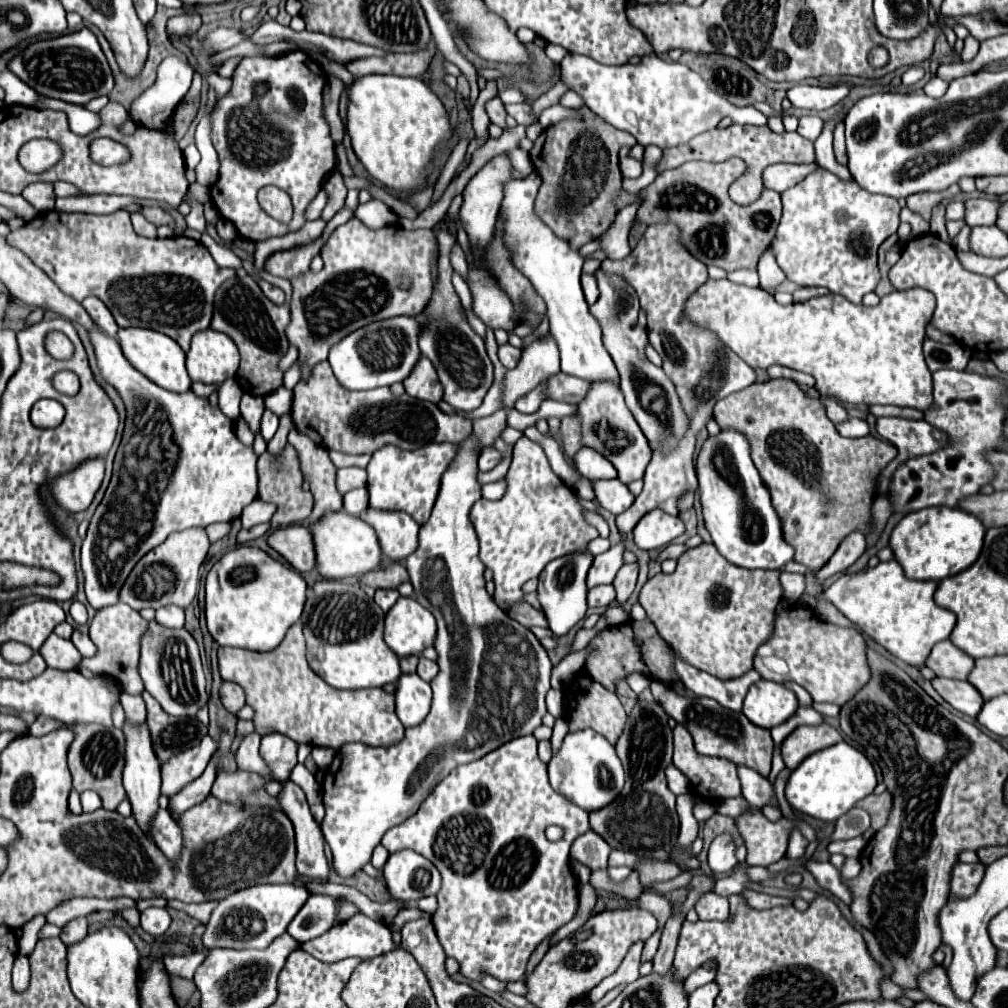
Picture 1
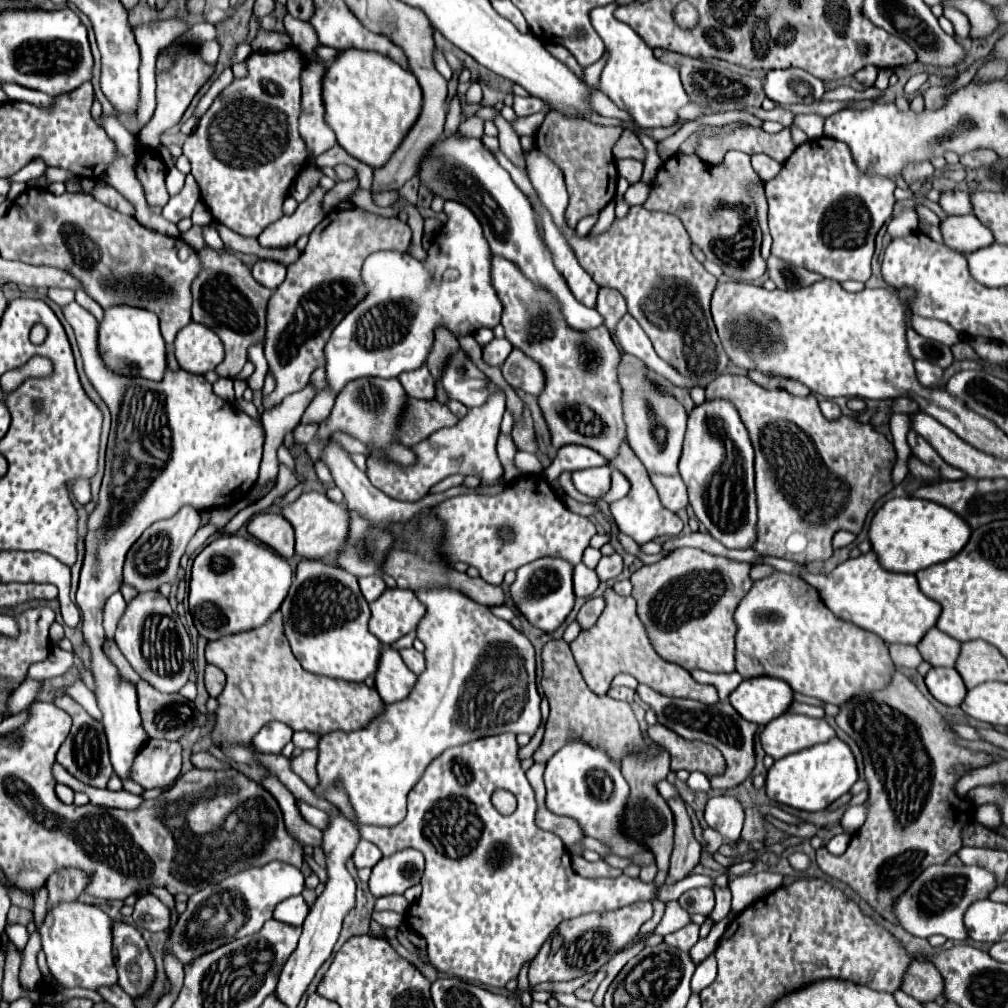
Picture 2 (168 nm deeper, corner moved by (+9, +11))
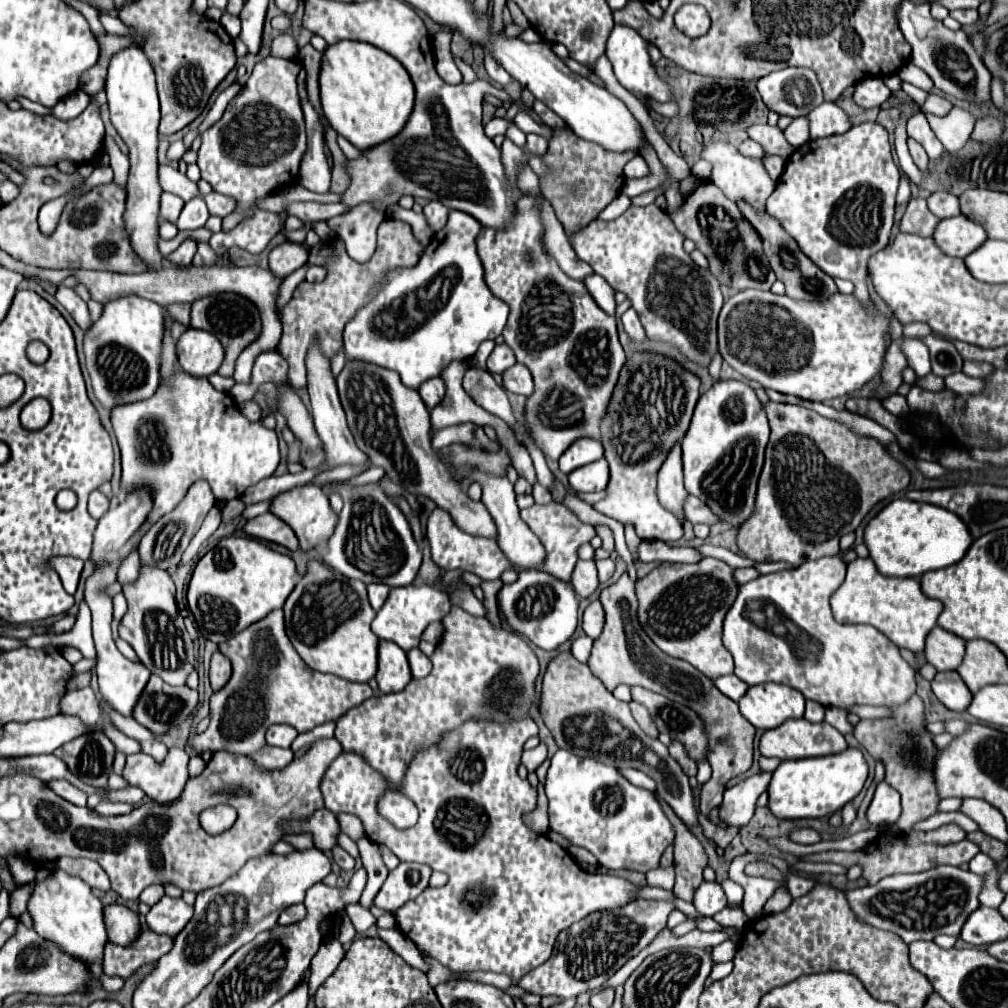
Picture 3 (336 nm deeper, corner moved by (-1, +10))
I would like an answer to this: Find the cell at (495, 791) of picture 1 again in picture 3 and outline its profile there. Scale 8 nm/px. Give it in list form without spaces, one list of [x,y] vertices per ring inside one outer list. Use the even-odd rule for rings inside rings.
[[[531,717],[507,721],[503,725],[497,725],[495,721],[471,719],[459,725],[459,729],[445,733],[437,745],[415,753],[401,781],[401,793],[419,809],[419,821],[411,829],[397,829],[379,815],[379,797],[393,787],[381,773],[375,773],[375,769],[371,769],[363,757],[359,757],[359,753],[343,751],[331,763],[327,775],[323,775],[323,803],[329,811],[357,815],[363,821],[367,839],[391,849],[399,861],[425,863],[433,871],[443,871],[449,875],[447,885],[439,889],[425,889],[417,899],[409,901],[393,915],[399,931],[417,945],[419,953],[439,961],[451,971],[495,971],[509,975],[513,983],[517,983],[525,973],[551,957],[555,939],[563,929],[571,927],[575,921],[593,911],[623,907],[635,899],[633,893],[639,889],[619,877],[583,871],[561,845],[525,827],[521,817],[523,813],[535,809],[537,791],[529,785],[529,781],[523,781],[517,775],[517,767],[521,763],[523,743],[535,735],[537,725]],[[473,887],[479,887],[487,895],[473,897]]]

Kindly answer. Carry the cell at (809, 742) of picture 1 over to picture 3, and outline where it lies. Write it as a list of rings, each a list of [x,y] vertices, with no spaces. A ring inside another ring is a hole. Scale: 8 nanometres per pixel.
[[[789,719],[783,725],[769,729],[761,737],[759,751],[763,757],[777,757],[777,759],[805,759],[805,757],[823,757],[823,755],[835,755],[847,749],[845,737],[831,727],[829,723],[811,723],[807,719]]]

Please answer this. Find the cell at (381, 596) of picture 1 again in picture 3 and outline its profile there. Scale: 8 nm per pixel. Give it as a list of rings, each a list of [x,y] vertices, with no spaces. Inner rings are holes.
[[[371,583],[367,585],[367,593],[369,593],[369,603],[375,611],[379,611],[389,595],[389,587],[383,585],[383,583]]]

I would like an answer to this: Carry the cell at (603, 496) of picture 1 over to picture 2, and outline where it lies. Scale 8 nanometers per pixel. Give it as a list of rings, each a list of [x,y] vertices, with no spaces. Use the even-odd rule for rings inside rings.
[[[601,466],[601,468],[573,472],[573,484],[581,494],[585,494],[593,500],[601,500],[601,496],[605,496],[605,492],[609,492],[611,468]]]

